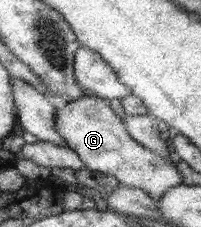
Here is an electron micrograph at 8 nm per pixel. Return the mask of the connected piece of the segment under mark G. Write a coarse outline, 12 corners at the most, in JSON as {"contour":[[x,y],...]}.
{"contour":[[85,93],[55,112],[83,167],[159,200],[182,183],[137,144],[108,100]]}

